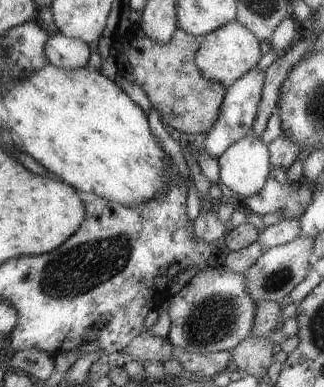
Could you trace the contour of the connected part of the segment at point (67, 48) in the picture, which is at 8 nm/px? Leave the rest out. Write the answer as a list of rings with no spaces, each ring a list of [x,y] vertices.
[[[57,33],[57,35],[51,35],[46,42],[45,56],[48,62],[56,67],[86,69],[90,59],[90,49],[82,40]]]

